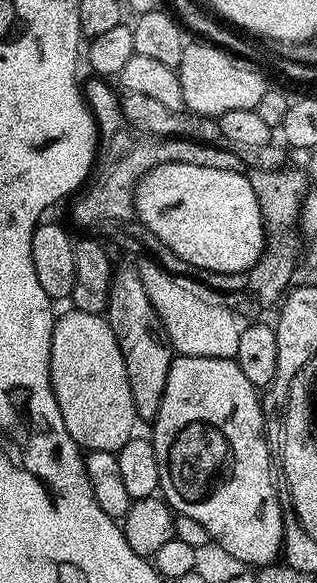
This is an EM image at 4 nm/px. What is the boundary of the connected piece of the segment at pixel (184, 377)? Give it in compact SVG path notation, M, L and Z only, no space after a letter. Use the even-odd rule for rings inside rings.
M173 356L170 363L170 371L166 375L166 389L162 391L162 405L158 407L156 420L151 422L150 440L154 447L154 455L158 455L158 475L160 476L159 492L165 501L172 506L173 510L179 515L190 515L202 527L206 527L209 538L213 542L220 544L220 549L224 553L229 553L236 561L241 561L241 566L255 567L269 566L281 556L284 547L284 518L285 510L280 510L280 497L276 494L276 481L272 478L272 461L274 465L274 453L268 450L268 437L264 434L264 420L266 414L262 404L261 394L257 386L242 375L242 367L230 358L202 358Z

